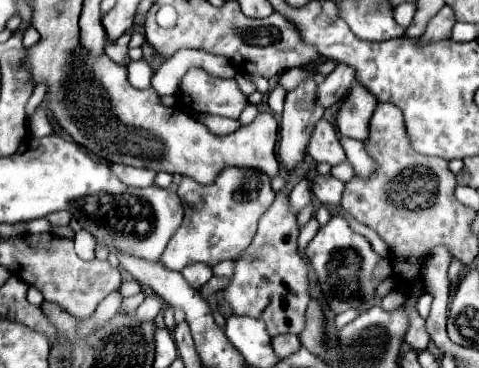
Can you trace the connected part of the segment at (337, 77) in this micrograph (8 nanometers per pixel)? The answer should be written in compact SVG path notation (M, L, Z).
M338 63L336 69L318 87L318 103L322 107L330 107L330 105L338 103L348 93L348 89L352 87L354 81L356 81L356 73L348 65Z

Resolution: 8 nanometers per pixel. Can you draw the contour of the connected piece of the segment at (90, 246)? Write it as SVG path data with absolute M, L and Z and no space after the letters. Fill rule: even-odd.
M82 229L82 231L78 231L74 235L74 245L76 245L76 253L82 259L88 261L88 259L94 257L94 245L96 245L96 241L94 241L94 237L90 237L90 233L86 229Z

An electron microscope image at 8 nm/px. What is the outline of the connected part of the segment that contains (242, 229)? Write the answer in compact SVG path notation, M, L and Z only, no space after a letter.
M232 167L224 169L210 187L192 181L190 177L182 177L178 197L184 205L184 219L160 257L160 263L172 271L182 271L186 265L198 261L216 265L226 259L236 259L238 253L242 253L242 249L246 249L254 239L260 215L274 203L274 191L268 175Z

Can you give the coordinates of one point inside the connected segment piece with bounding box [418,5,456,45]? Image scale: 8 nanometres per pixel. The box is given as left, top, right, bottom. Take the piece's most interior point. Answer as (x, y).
(439, 27)

